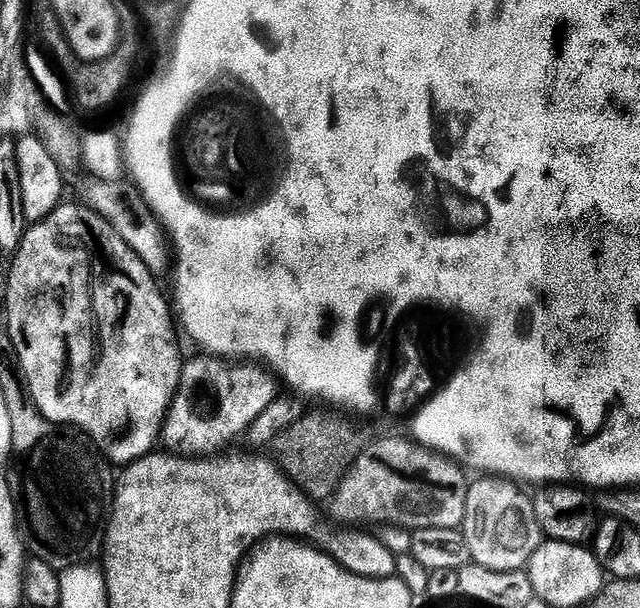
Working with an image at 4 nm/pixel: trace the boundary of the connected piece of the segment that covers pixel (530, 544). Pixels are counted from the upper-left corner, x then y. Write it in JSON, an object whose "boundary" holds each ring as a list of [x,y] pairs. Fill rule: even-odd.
{"boundary":[[[479,476],[467,487],[467,499],[465,500],[465,520],[461,527],[464,540],[467,541],[471,561],[481,568],[493,572],[513,572],[523,570],[530,563],[531,558],[537,552],[537,548],[543,545],[545,537],[541,524],[534,514],[532,495],[526,494],[522,485],[516,484],[512,479],[502,476]]]}

